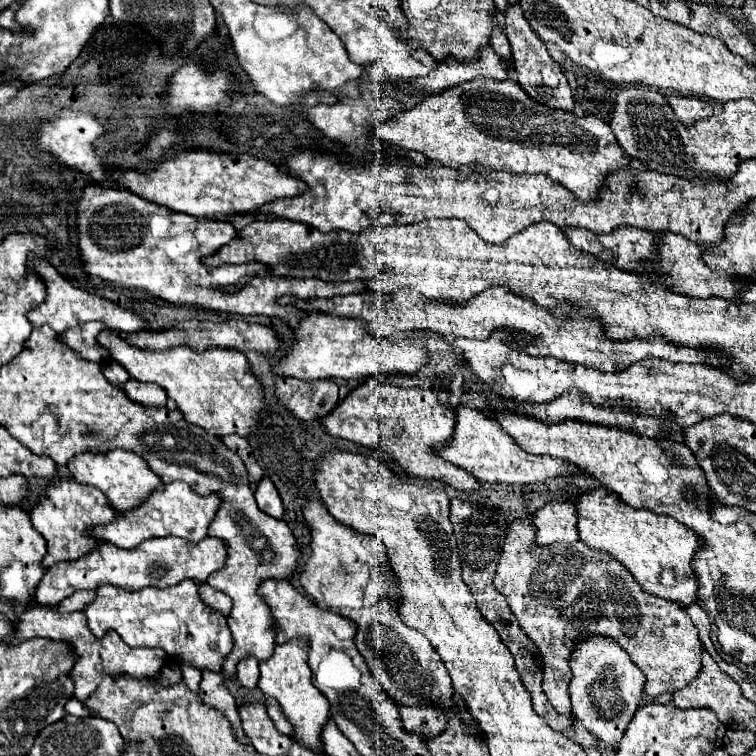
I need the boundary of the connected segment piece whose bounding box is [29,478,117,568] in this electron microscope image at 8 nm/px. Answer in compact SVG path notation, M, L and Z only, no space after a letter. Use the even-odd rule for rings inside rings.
M73 478L53 480L45 488L45 496L39 496L37 504L29 512L33 528L47 540L47 556L43 558L43 568L49 568L51 564L65 562L65 560L77 560L83 556L83 552L89 552L99 542L87 536L87 530L95 524L107 524L111 522L117 512L107 504L103 492L99 492L95 486L79 484Z

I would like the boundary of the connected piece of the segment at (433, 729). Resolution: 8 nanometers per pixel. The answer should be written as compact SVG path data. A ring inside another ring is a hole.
M399 706L399 718L407 732L419 734L421 738L429 740L433 736L439 736L447 730L449 716L445 712L439 712L439 708L427 708L427 706Z

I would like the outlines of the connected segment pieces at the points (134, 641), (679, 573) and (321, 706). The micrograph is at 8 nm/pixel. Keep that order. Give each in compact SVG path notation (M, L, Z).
M183 580L171 588L143 588L137 592L125 592L123 588L105 586L97 588L97 596L83 610L89 630L103 638L107 630L115 630L129 646L159 646L169 656L187 660L195 668L221 672L225 658L229 656L233 640L225 616L207 608L199 598L199 584Z
M569 486L567 496L577 504L577 528L581 542L615 556L635 576L645 592L683 606L697 602L697 578L691 568L693 554L703 546L697 532L671 516L657 516L649 510L627 508L627 504L623 504L617 496L611 496L605 488L593 488L573 496L573 486Z
M303 638L289 640L285 644L277 644L273 648L273 654L265 662L259 662L261 678L259 678L257 686L263 690L265 696L271 696L281 704L283 714L287 716L287 720L295 728L293 738L299 744L311 748L313 752L323 754L323 750L321 750L321 728L329 718L329 702L313 686L311 668L307 664L307 650L309 650L309 644Z

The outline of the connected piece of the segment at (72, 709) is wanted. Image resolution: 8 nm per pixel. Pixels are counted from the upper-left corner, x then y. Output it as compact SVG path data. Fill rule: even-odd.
M71 698L71 700L67 700L67 704L65 704L65 710L67 710L67 714L71 714L71 716L91 716L91 712L87 712L87 708L79 702L79 700L75 700L75 698Z

